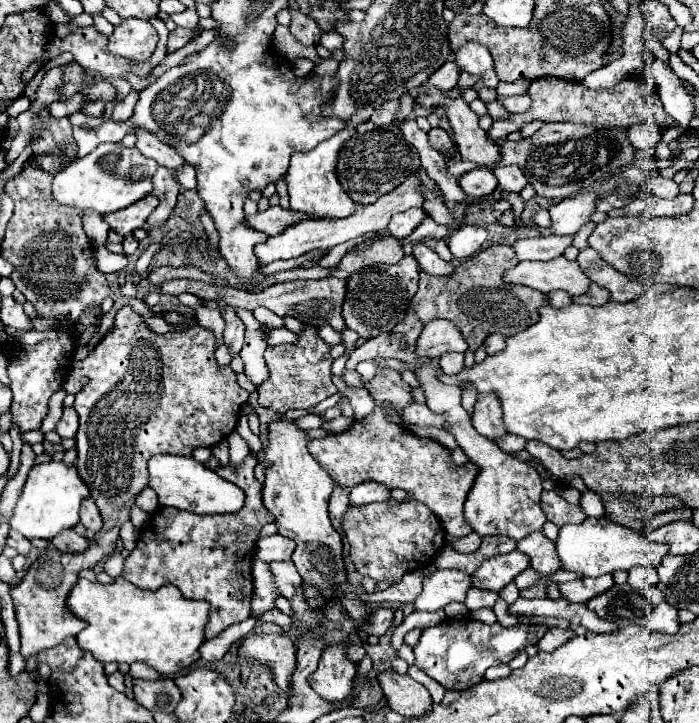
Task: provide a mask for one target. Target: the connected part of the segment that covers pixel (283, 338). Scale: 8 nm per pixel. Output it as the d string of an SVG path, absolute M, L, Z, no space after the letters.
M285 327L272 329L267 343L270 346L275 346L279 344L294 344L298 341L298 336L296 333L289 331Z

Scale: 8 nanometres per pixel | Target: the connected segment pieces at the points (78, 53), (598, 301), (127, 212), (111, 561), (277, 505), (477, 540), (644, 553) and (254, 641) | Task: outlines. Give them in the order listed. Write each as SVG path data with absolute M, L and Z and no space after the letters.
M95 26L79 28L67 38L53 38L53 44L49 44L39 62L49 60L61 52L71 52L83 68L95 70L103 78L125 78L125 74L133 72L133 60L113 56L107 50L107 36L97 32Z
M595 282L589 286L589 290L581 296L573 298L575 304L591 304L591 306L603 306L605 302L609 302L609 290L603 286L597 286Z
M149 194L149 196L141 198L141 200L137 200L135 204L131 204L129 208L119 210L119 212L111 212L111 214L105 214L103 218L111 226L111 230L115 230L121 236L129 236L129 234L133 234L133 230L145 228L149 214L157 206L159 206L159 198L153 196L153 194Z
M115 552L115 554L111 554L109 558L107 558L107 562L105 562L105 572L109 574L109 576L113 576L113 578L117 578L119 574L121 574L121 570L123 570L123 556L119 554L119 552Z
M273 418L269 422L269 444L263 450L263 462L267 462L269 466L265 468L265 482L263 482L263 504L265 508L275 516L275 524L277 524L277 534L295 540L297 548L293 552L293 562L297 572L301 574L303 582L305 582L305 598L313 608L323 608L325 606L325 598L319 594L319 588L331 588L337 586L341 582L345 582L345 570L343 570L343 558L341 558L341 536L335 532L335 528L331 526L329 514L327 514L327 504L329 504L329 496L333 492L333 478L329 476L329 472L317 464L317 460L309 454L307 444L307 432L301 430L295 420L289 418Z
M471 532L465 538L457 538L453 542L453 550L467 554L467 552L475 552L479 548L479 544L481 544L481 536L477 532Z
M587 518L581 524L565 524L559 530L555 540L557 556L563 570L571 570L583 576L603 576L615 570L631 570L633 566L653 566L661 564L661 558L667 554L667 544L655 544L645 534L631 532L621 524L613 524L603 518Z
M253 634L239 642L239 656L269 668L275 684L291 694L291 676L297 666L293 640L285 634Z

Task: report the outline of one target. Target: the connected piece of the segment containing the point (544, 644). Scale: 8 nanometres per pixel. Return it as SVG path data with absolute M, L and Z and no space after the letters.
M549 628L545 632L545 636L537 642L537 648L543 650L543 652L553 652L561 644L565 644L571 636L573 636L573 630L571 628L565 628L565 630L563 628Z

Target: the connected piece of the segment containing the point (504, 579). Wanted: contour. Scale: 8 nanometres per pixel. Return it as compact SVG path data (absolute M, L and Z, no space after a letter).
M513 550L509 554L491 556L483 560L479 568L473 572L473 586L479 590L501 592L525 568L529 568L529 556L525 556L519 550Z

